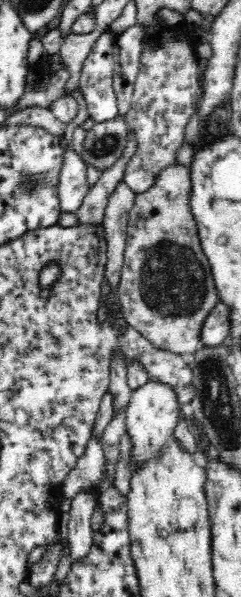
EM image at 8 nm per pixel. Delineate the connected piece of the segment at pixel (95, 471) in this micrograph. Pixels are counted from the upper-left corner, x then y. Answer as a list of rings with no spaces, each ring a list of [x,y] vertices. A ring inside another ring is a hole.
[[[93,431],[86,441],[83,453],[77,458],[76,466],[70,470],[70,474],[61,482],[61,498],[74,498],[74,495],[82,490],[95,492],[94,486],[103,474],[105,466],[102,438],[96,437]]]

